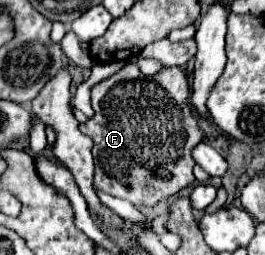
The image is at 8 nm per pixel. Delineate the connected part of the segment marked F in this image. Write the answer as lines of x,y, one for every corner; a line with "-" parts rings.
129,63
115,75
93,85
91,105
95,115
79,125
79,129
93,139
93,187
127,199
145,211
189,187
195,181
195,159
191,151
205,137
193,117
189,97
189,79
181,67
165,67
157,75
147,77
135,63

